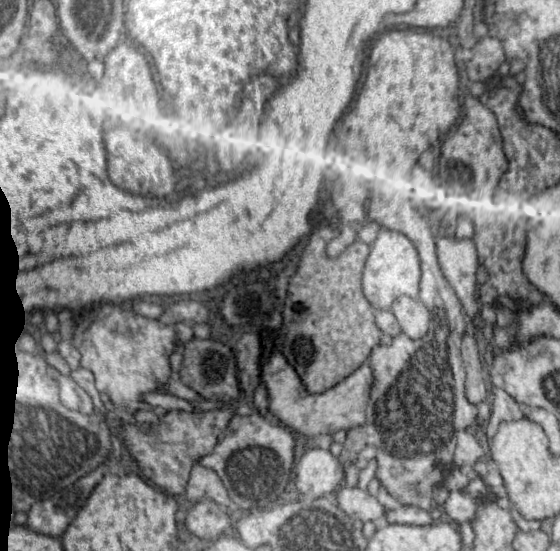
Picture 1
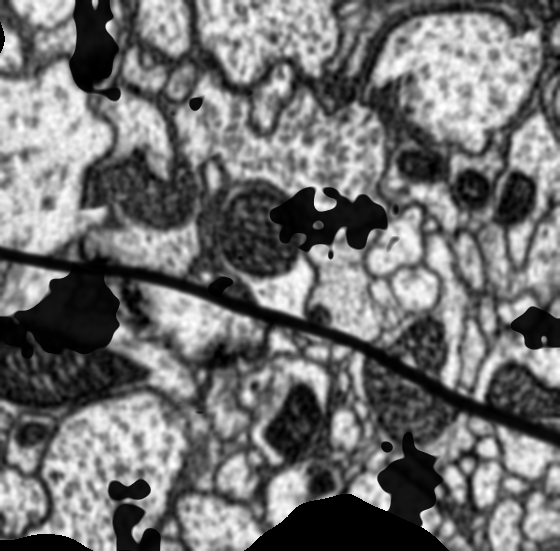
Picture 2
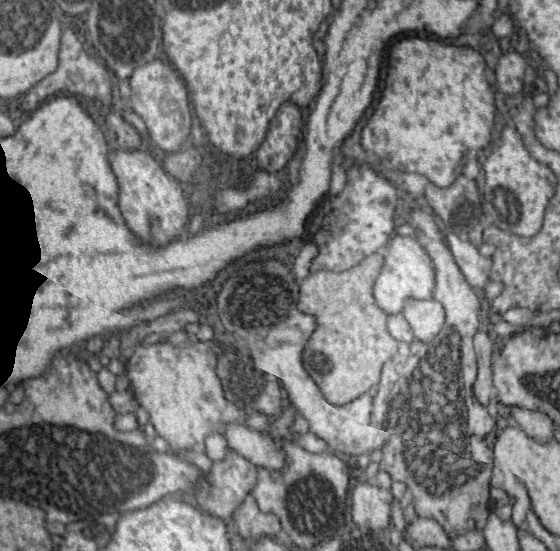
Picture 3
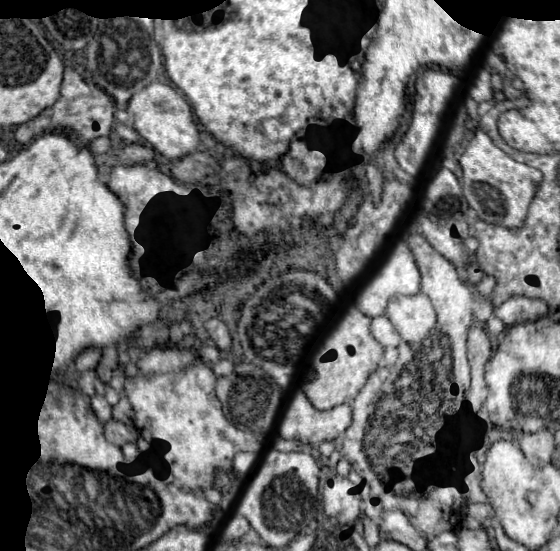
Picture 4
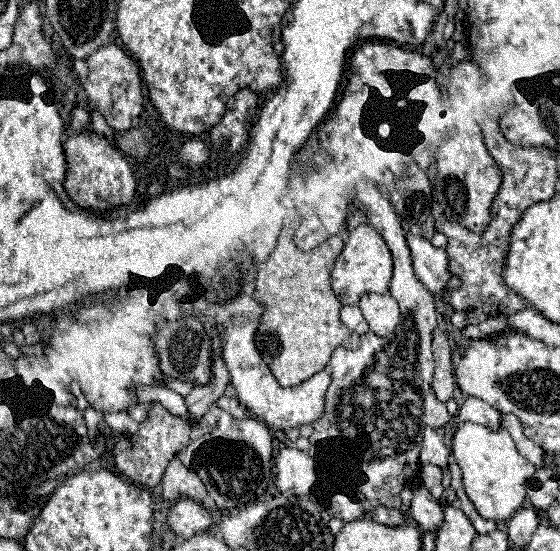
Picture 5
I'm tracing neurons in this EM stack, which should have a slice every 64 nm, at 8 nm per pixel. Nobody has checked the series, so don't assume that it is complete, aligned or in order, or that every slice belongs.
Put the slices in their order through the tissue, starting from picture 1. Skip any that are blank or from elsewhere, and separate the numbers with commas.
1, 5, 3, 4, 2

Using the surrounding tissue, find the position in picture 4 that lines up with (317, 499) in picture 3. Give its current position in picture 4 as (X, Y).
(284, 494)

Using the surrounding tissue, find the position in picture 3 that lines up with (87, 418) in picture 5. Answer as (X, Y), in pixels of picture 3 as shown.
(156, 448)

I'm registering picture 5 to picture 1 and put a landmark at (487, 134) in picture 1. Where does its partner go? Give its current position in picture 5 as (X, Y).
(479, 149)

